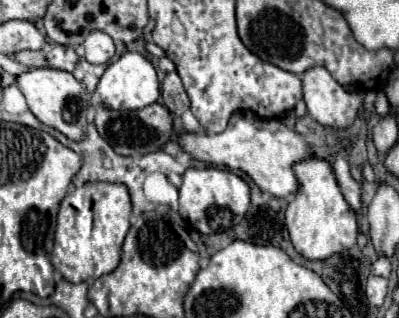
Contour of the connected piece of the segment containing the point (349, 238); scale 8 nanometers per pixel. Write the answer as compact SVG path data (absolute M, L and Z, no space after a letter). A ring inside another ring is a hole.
M310 157L306 161L296 163L294 173L300 181L300 189L292 197L286 209L286 227L294 249L304 259L312 259L312 261L322 261L340 251L352 249L356 245L356 235L358 235L356 213L342 197L330 161Z

